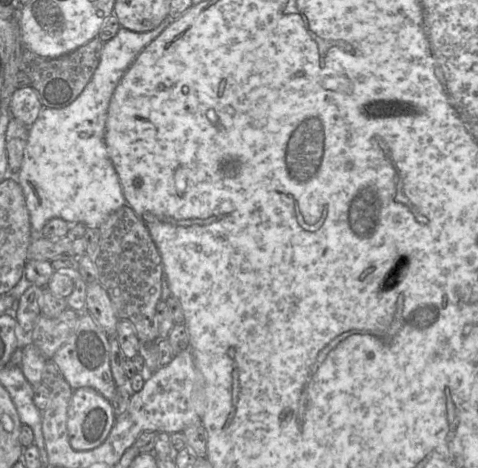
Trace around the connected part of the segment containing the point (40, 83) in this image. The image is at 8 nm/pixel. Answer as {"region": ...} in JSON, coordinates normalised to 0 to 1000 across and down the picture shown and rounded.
{"region":[[[207,79],[163,105],[119,124],[94,124],[52,103],[46,115],[44,152],[56,158],[90,229],[132,231],[149,222],[176,192],[207,139],[218,90]]]}

